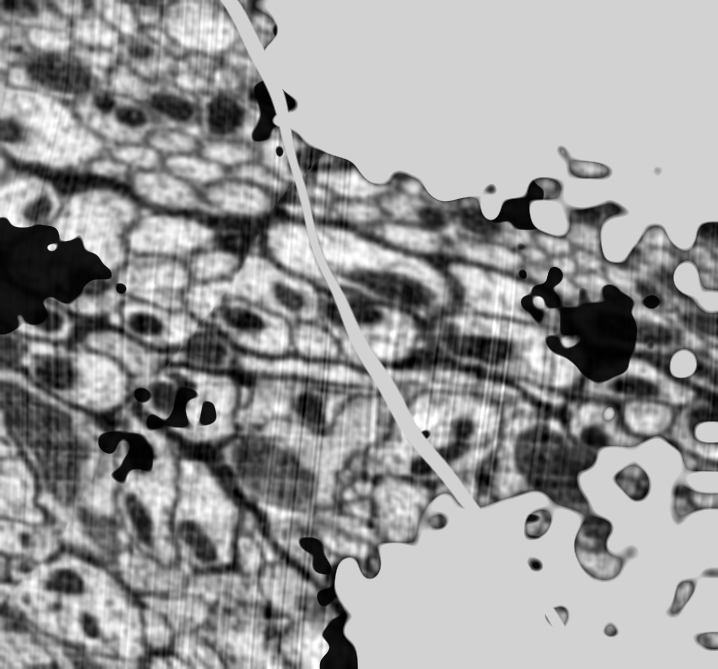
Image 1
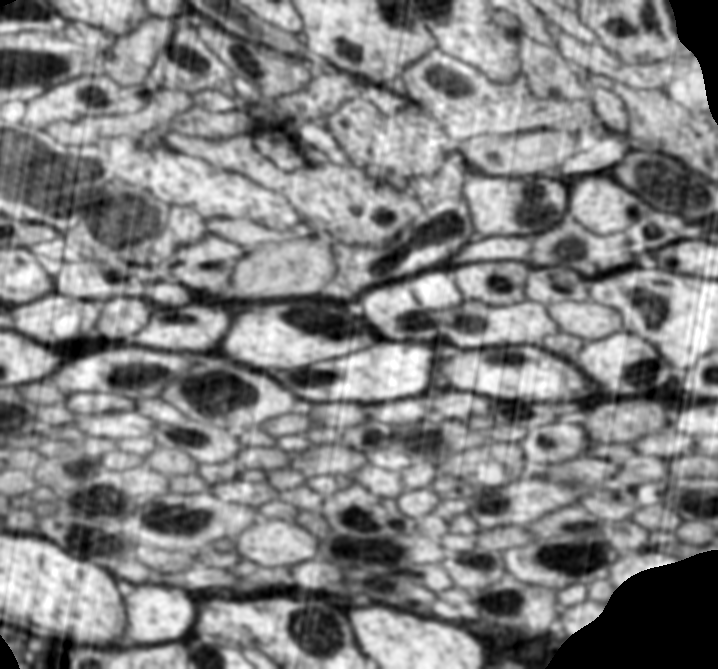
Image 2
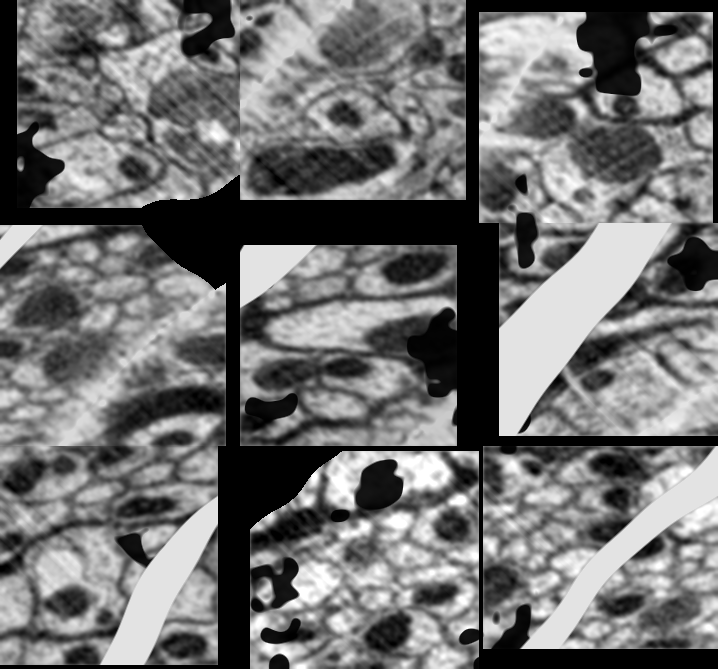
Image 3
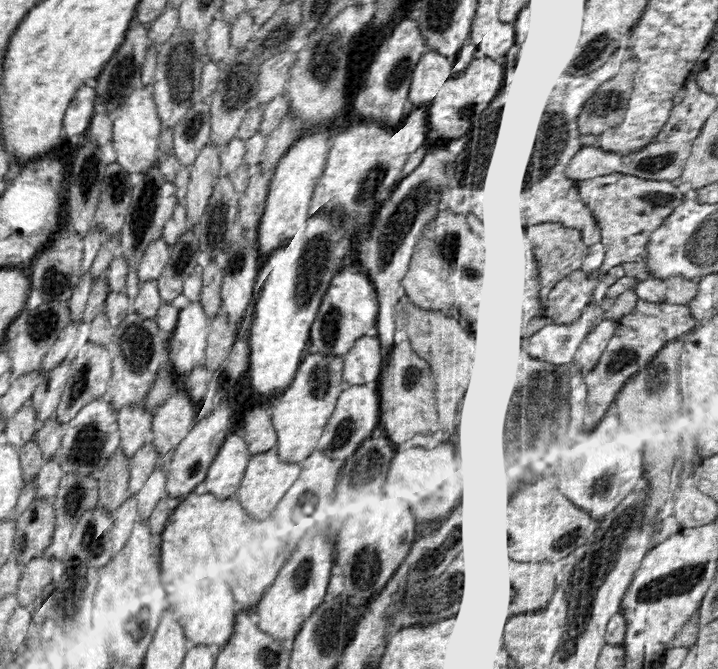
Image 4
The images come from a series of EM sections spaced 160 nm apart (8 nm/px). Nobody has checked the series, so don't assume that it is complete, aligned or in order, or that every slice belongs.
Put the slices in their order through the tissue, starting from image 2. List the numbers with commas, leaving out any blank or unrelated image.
2, 1, 4, 3

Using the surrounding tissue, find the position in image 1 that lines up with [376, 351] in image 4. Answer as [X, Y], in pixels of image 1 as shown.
[336, 359]

